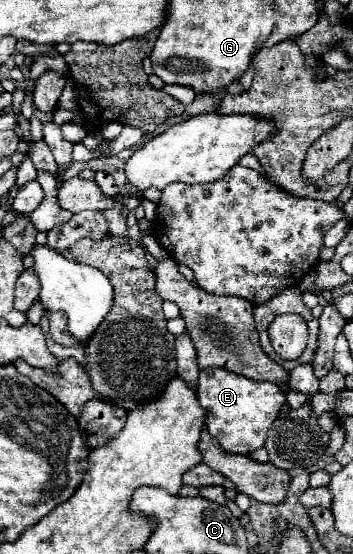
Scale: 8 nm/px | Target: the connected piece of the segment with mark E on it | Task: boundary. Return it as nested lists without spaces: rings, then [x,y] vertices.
[[[201,369],[197,381],[197,395],[203,409],[207,409],[205,427],[219,445],[229,453],[251,455],[255,449],[263,447],[269,425],[277,419],[281,407],[285,405],[285,395],[275,383],[257,383],[243,375],[231,373],[227,369]]]

